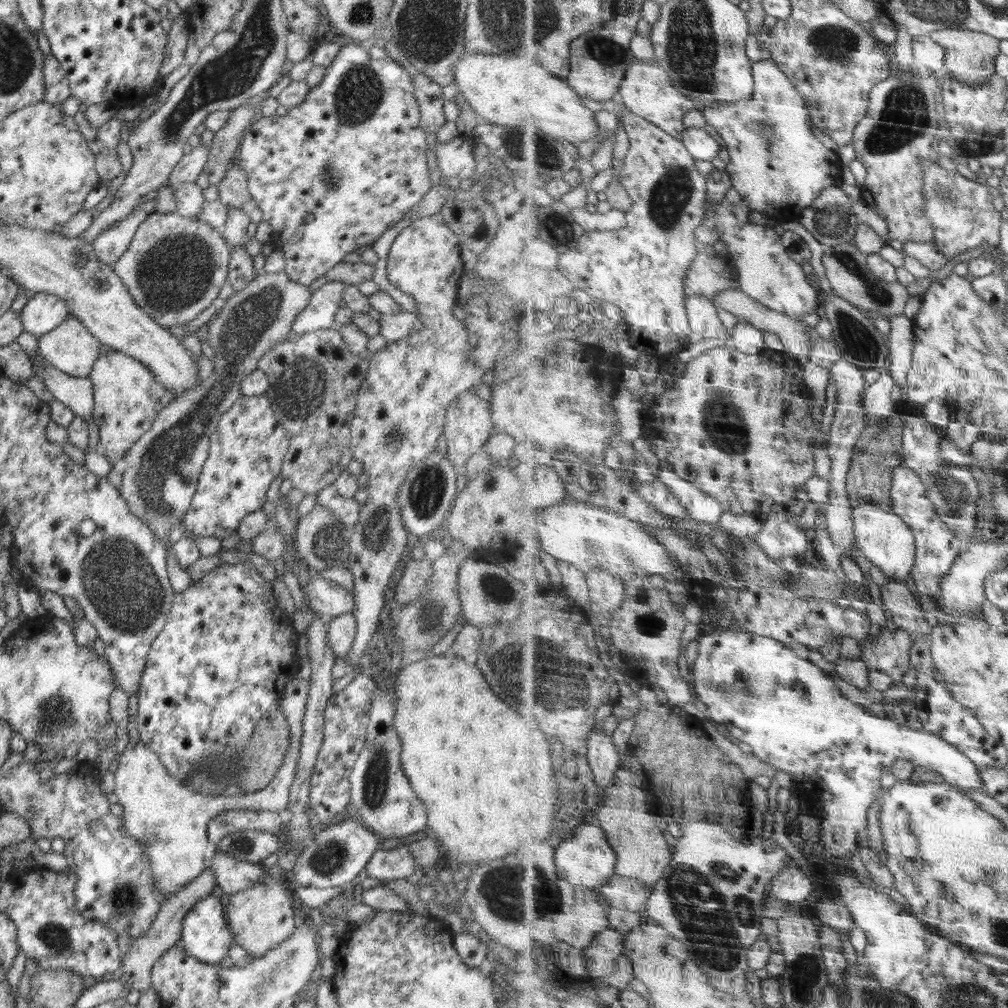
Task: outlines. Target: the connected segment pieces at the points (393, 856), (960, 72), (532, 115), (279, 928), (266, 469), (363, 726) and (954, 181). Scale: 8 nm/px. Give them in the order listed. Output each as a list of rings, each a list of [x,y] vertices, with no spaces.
[[[402,845],[390,850],[380,847],[374,852],[364,871],[367,876],[386,881],[407,879],[417,869],[421,869],[419,864],[414,860],[408,848]]]
[[[948,28],[934,32],[932,38],[948,48],[945,64],[952,78],[980,86],[990,83],[997,74],[997,58],[1002,54],[1001,40],[997,36],[964,28]]]
[[[465,50],[458,62],[454,64],[452,71],[454,71],[454,81],[458,87],[458,92],[462,93],[462,96],[483,122],[507,127],[514,126],[514,128],[540,128],[540,130],[546,132],[547,135],[553,136],[569,149],[571,149],[571,146],[575,145],[577,147],[588,140],[597,142],[598,147],[594,148],[595,152],[598,152],[605,140],[608,140],[611,136],[613,137],[613,135],[609,135],[604,138],[600,134],[600,126],[596,121],[596,114],[582,104],[582,95],[568,82],[564,82],[562,78],[554,76],[552,72],[548,72],[540,64],[538,58],[526,60],[522,56],[508,58],[508,56]]]
[[[268,872],[250,888],[232,894],[228,900],[229,929],[235,944],[239,944],[254,958],[264,956],[271,948],[284,942],[296,929],[293,906],[296,903],[291,885],[279,874]]]
[[[242,394],[234,404],[220,417],[214,432],[210,435],[208,458],[203,464],[196,492],[192,497],[189,509],[183,518],[183,526],[187,532],[196,536],[215,536],[223,539],[230,536],[246,514],[261,508],[266,502],[266,492],[272,480],[282,470],[282,461],[290,446],[286,429],[279,423],[274,414],[273,404],[269,396],[246,396]]]
[[[360,673],[338,694],[328,700],[324,711],[323,741],[317,761],[311,774],[309,805],[322,823],[328,824],[334,816],[342,814],[350,803],[350,775],[359,752],[365,743],[372,696],[377,690],[376,683],[368,673]]]
[[[934,161],[924,162],[925,186],[924,195],[926,202],[926,215],[930,217],[934,228],[937,229],[936,246],[943,249],[948,258],[956,258],[960,254],[966,254],[968,250],[985,247],[987,251],[990,246],[993,248],[1001,244],[1001,230],[1005,220],[1002,219],[1002,212],[994,204],[994,196],[990,192],[990,187],[986,186],[983,180],[974,181],[966,178],[961,173],[950,173],[942,165]]]

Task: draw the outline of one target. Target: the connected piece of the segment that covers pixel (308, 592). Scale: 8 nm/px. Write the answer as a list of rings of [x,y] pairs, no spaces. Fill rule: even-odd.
[[[317,573],[308,578],[308,583],[301,588],[310,608],[325,619],[352,613],[354,611],[354,596],[342,585],[328,581]]]

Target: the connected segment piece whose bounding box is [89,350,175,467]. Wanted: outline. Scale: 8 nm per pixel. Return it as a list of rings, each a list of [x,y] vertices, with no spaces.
[[[114,350],[96,360],[89,379],[93,386],[93,419],[100,434],[98,446],[112,466],[118,467],[125,452],[151,427],[158,413],[174,400],[175,394],[164,388],[145,364]]]

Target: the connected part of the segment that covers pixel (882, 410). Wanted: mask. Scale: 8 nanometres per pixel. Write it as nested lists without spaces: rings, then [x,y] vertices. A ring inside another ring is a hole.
[[[889,369],[883,370],[876,384],[867,387],[865,392],[865,409],[874,417],[888,419],[896,412],[896,402],[892,392],[897,382]]]

